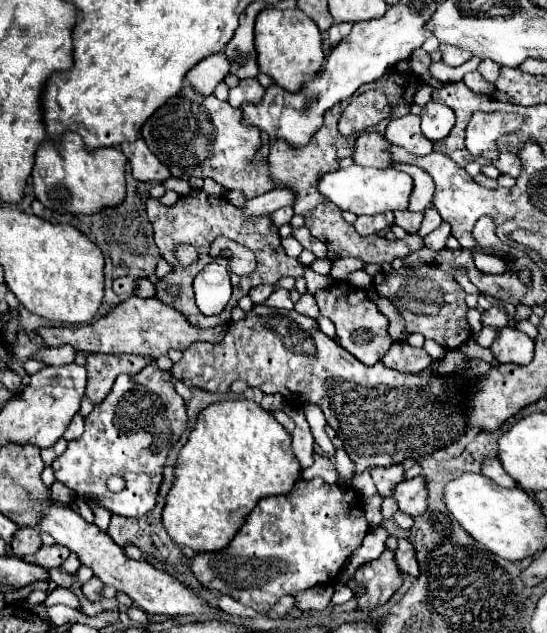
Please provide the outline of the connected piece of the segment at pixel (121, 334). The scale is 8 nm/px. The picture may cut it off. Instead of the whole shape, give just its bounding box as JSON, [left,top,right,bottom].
[38,296,226,356]

